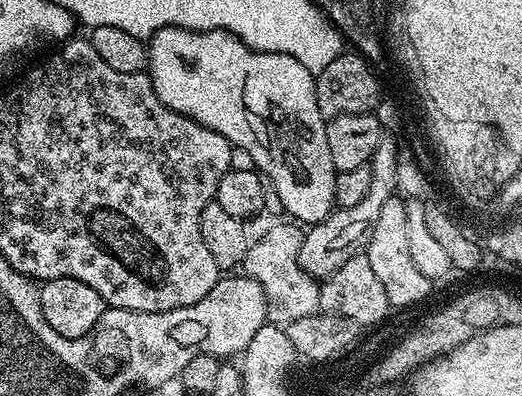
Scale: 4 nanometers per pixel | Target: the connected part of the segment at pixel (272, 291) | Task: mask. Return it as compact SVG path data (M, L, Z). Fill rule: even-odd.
M288 224L292 225L272 225L257 241L255 238L249 244L242 262L243 272L253 277L262 287L268 308L268 321L281 327L294 323L294 319L302 319L306 315L321 312L317 278L309 276L300 266L305 230L299 224Z

